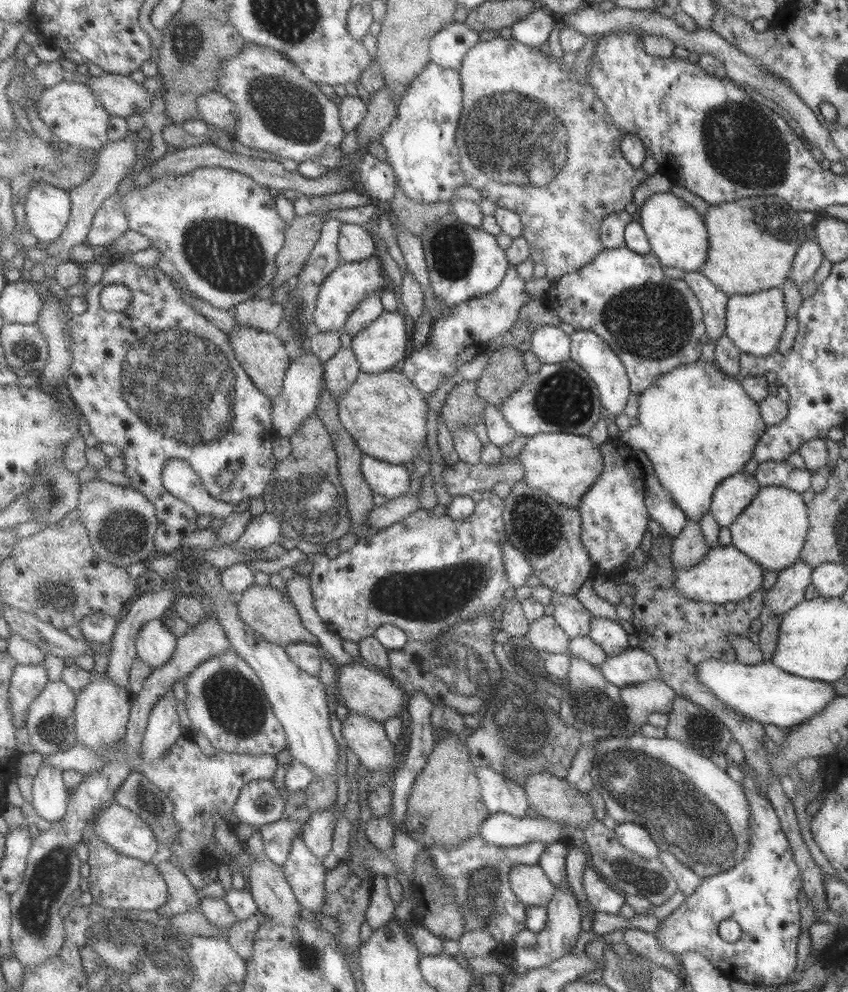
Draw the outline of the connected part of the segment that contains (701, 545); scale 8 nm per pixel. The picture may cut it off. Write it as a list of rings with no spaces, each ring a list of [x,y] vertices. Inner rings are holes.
[[[689,521],[677,537],[672,538],[670,560],[674,568],[689,568],[695,566],[709,546],[704,540],[697,523]]]

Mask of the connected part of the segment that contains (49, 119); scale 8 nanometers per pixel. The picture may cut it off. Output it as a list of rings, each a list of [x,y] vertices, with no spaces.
[[[63,81],[45,88],[37,106],[40,119],[49,127],[53,135],[66,142],[71,148],[94,149],[97,152],[107,145],[109,140],[109,122],[111,114],[93,90],[81,81]]]

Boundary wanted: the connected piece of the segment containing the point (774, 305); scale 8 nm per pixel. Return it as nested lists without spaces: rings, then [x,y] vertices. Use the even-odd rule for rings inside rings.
[[[769,288],[755,294],[731,294],[726,300],[724,334],[741,353],[765,358],[777,350],[785,328],[785,302],[781,288]]]

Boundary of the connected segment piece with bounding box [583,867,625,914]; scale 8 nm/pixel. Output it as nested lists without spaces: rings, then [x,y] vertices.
[[[587,867],[585,876],[583,876],[583,883],[585,883],[585,891],[587,891],[587,901],[589,906],[597,912],[605,912],[605,914],[619,914],[621,904],[625,902],[623,894],[611,890],[599,876],[597,871],[591,870]]]

